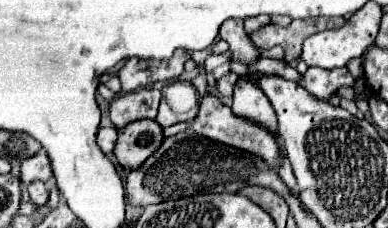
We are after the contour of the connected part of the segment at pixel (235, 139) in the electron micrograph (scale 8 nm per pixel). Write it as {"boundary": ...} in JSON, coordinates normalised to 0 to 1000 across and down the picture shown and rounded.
{"boundary":[[[534,399],[513,452],[513,496],[508,513],[492,531],[492,566],[518,592],[518,601],[534,601],[534,610],[549,610],[549,618],[564,618],[575,636],[595,636],[606,654],[621,654],[631,671],[647,671],[647,680],[668,680],[704,750],[719,741],[724,724],[724,645],[704,592],[704,575],[652,539],[652,531],[637,531],[626,513],[611,513],[595,469],[575,461],[570,469],[570,434],[549,408],[549,399]]]}

